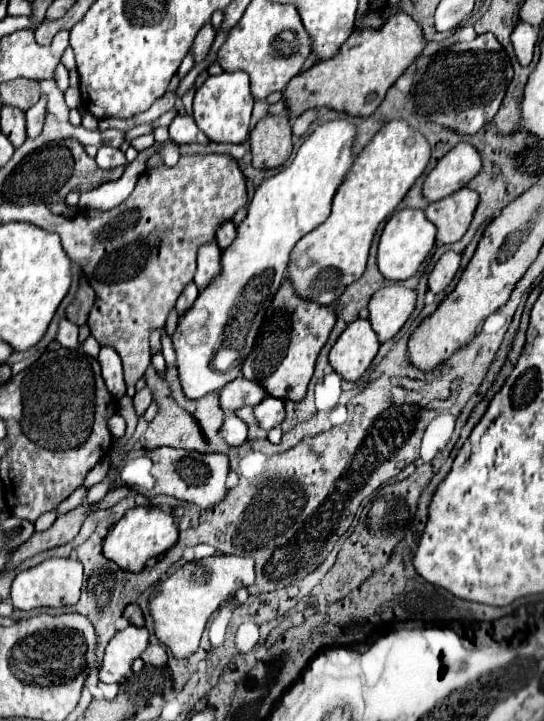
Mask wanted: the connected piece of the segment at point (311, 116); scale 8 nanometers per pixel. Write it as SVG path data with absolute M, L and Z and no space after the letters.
M307 109L307 111L303 111L299 117L293 119L293 135L297 135L297 137L305 135L307 129L309 129L309 125L311 125L315 119L317 119L315 109Z

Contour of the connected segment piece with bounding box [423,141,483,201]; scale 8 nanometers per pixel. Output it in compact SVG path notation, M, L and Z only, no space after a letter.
M471 143L455 145L427 175L423 195L429 201L439 201L465 187L483 169L483 157Z

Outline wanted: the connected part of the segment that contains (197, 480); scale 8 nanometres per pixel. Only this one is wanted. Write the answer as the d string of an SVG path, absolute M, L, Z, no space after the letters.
M159 447L155 451L145 451L145 455L153 461L153 475L157 477L157 485L153 489L141 491L145 497L155 495L171 495L179 501L195 503L201 509L211 509L217 503L221 503L227 495L227 475L229 475L229 457L221 453L197 453L187 449L171 449L171 447Z

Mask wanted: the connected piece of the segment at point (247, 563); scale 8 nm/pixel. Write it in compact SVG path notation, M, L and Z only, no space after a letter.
M213 555L201 561L185 563L165 581L155 585L149 609L155 621L157 639L171 649L177 659L193 655L199 647L201 635L205 631L207 619L215 613L227 599L231 599L241 587L255 583L255 561L251 557L237 555Z

